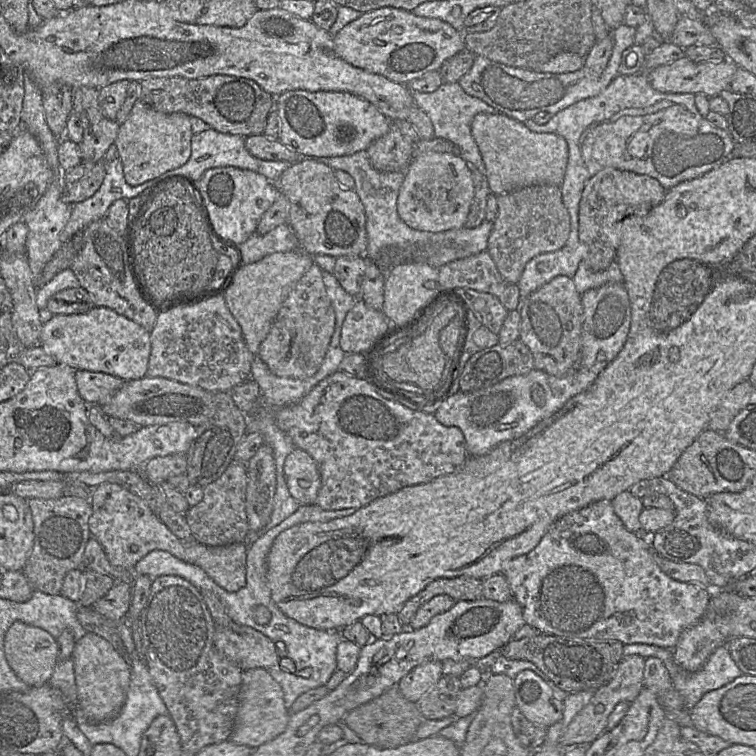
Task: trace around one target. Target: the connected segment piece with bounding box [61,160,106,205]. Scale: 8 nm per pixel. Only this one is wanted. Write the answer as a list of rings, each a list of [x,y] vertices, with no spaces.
[[[96,162],[89,173],[80,180],[65,184],[61,199],[70,205],[82,202],[91,196],[100,188],[106,175],[106,162]]]

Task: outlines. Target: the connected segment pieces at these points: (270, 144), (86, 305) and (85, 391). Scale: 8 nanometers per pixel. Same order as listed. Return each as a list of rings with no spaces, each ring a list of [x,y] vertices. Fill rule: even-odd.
[[[263,133],[260,135],[253,135],[246,137],[245,146],[253,156],[263,160],[286,161],[288,163],[294,163],[299,161],[301,158],[306,158],[306,157],[301,157],[295,150],[282,144],[278,139],[271,139],[266,135],[264,135]]]
[[[79,286],[54,294],[48,300],[45,310],[53,315],[70,315],[88,312],[94,306],[89,293]]]
[[[75,371],[78,393],[88,405],[102,406],[110,401],[125,381],[101,372]]]

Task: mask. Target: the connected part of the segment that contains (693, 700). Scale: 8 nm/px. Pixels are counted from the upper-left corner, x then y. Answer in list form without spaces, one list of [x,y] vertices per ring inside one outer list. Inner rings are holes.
[[[628,644],[623,646],[623,655],[639,655],[643,658],[655,657],[660,659],[667,668],[674,687],[681,694],[684,700],[685,709],[688,711],[691,711],[706,693],[721,688],[742,675],[741,670],[732,659],[730,652],[725,645],[718,647],[710,655],[706,663],[695,672],[687,672],[679,667],[673,659],[672,649],[647,644]]]

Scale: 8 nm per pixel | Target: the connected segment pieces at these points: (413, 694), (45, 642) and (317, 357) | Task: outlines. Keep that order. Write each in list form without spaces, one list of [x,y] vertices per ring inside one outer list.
[[[429,660],[413,668],[399,681],[397,687],[404,698],[418,704],[442,675],[442,662]]]
[[[15,622],[4,636],[6,660],[16,676],[29,687],[49,682],[58,662],[58,642],[48,632],[23,622]]]
[[[313,263],[284,301],[256,356],[278,377],[306,379],[320,368],[334,330],[335,312],[323,283],[322,269]]]

